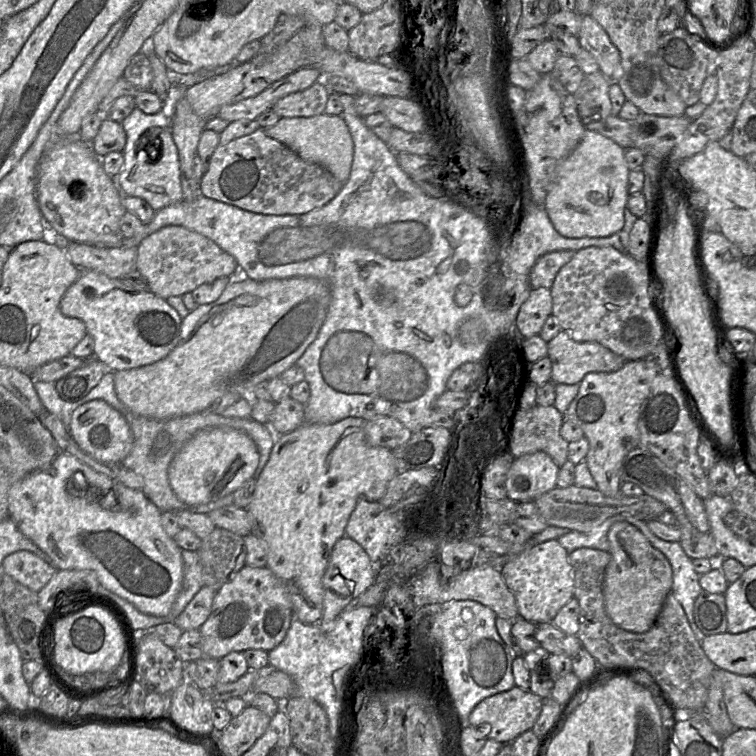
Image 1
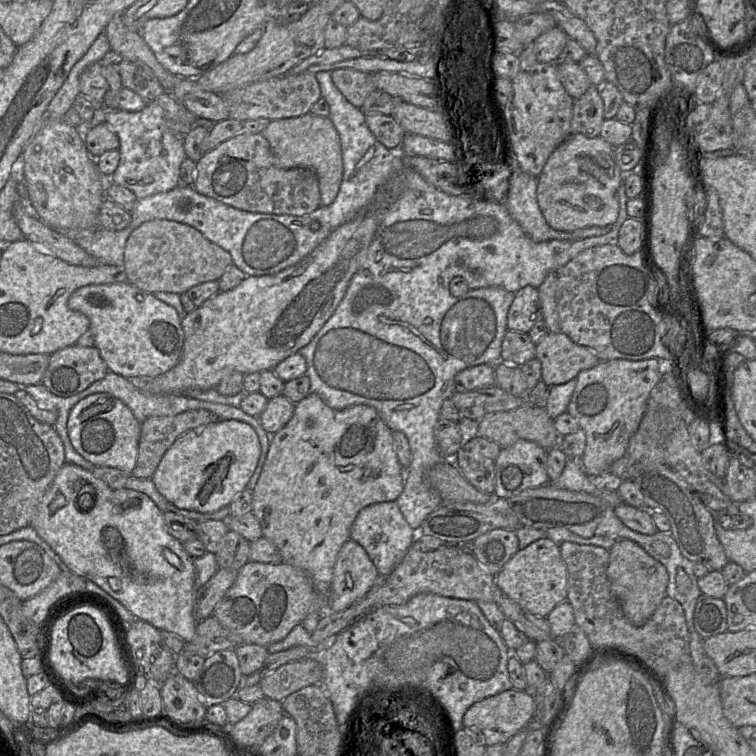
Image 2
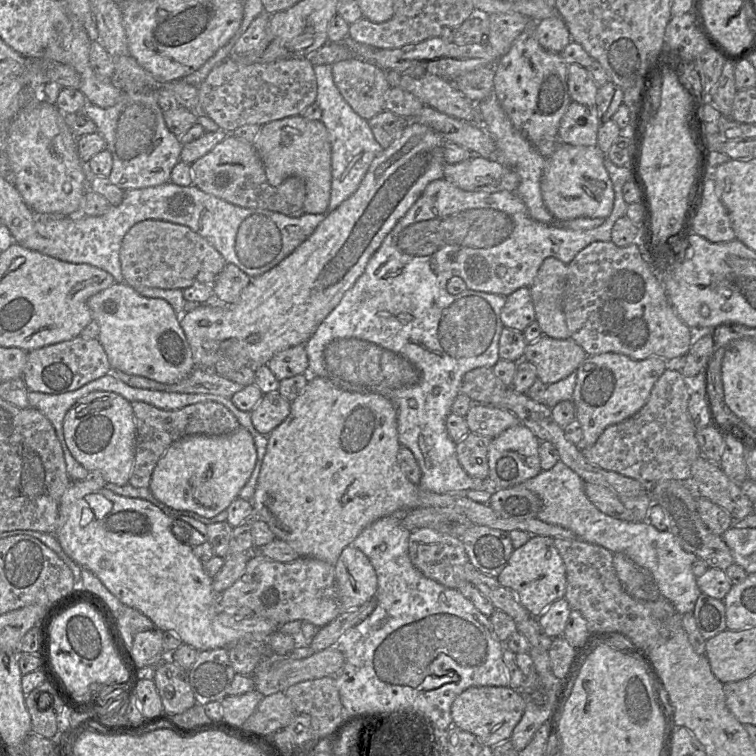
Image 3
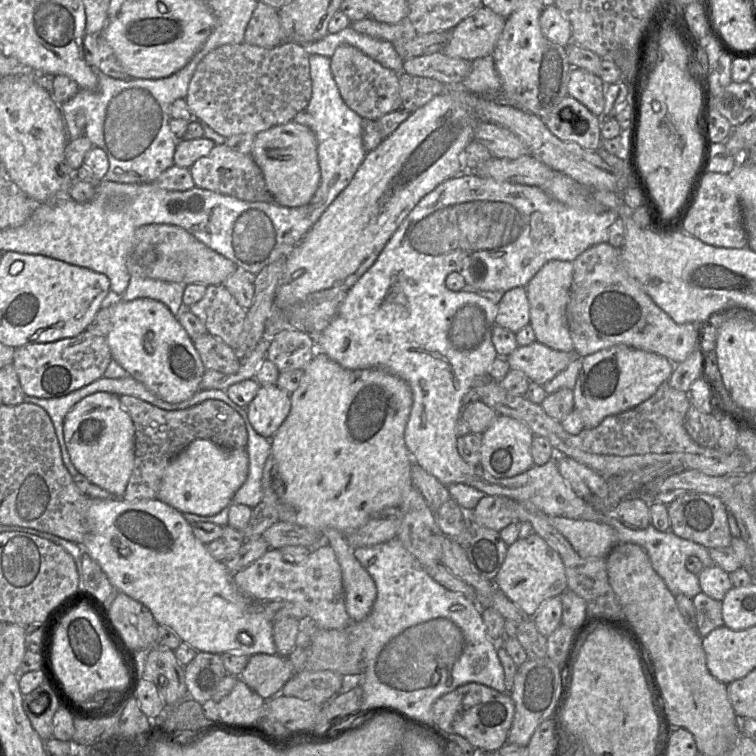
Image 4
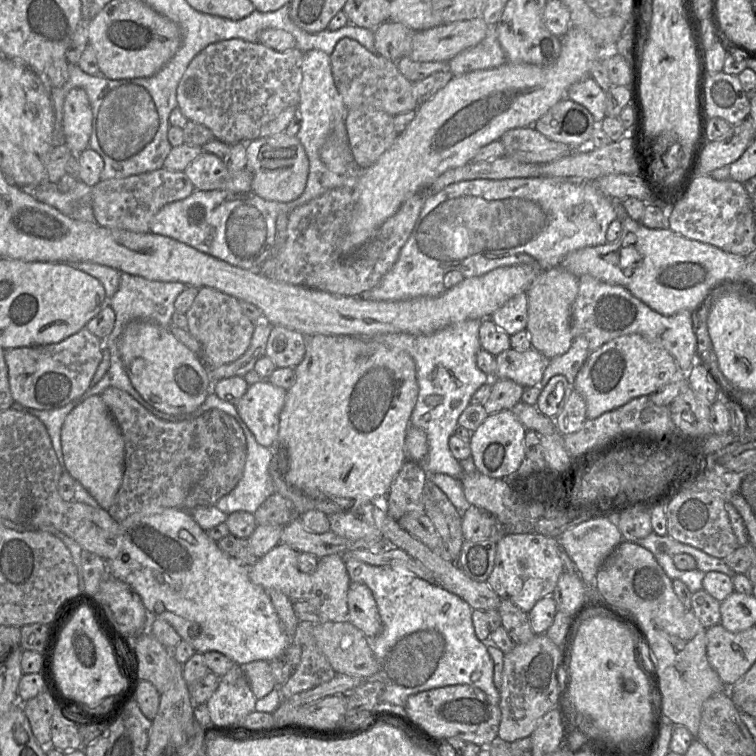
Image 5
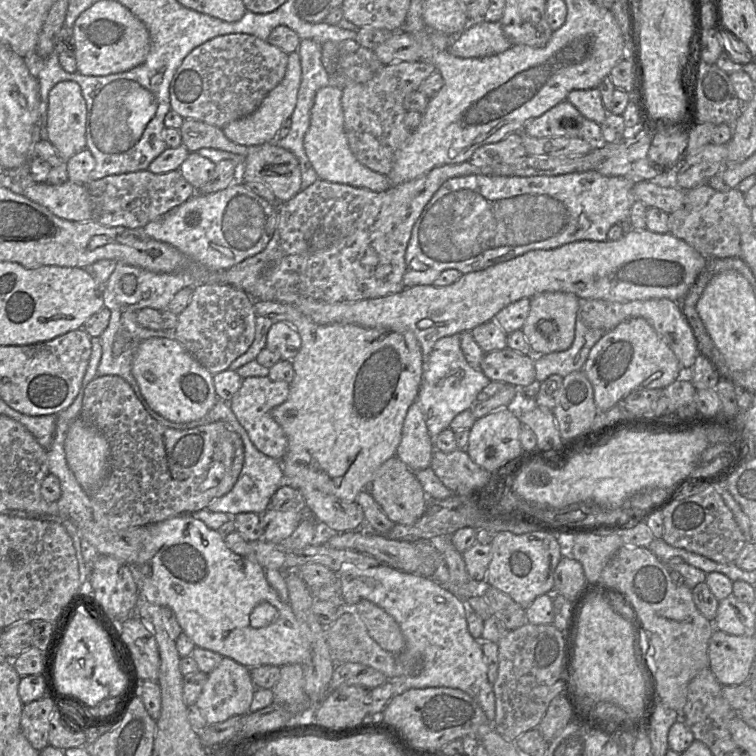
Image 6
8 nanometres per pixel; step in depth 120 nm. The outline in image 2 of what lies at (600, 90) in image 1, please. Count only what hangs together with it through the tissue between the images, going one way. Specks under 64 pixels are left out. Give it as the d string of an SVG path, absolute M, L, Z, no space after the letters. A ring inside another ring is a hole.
M591 85L581 97L573 101L571 134L581 133L588 138L595 138L600 135L604 119L599 88Z

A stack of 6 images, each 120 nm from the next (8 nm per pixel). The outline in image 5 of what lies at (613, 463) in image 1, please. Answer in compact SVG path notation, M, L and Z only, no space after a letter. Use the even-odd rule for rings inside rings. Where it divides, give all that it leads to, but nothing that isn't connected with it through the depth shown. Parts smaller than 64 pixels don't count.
M634 333L616 337L591 352L576 376L574 389L585 399L587 419L595 419L679 377L680 369L666 349Z

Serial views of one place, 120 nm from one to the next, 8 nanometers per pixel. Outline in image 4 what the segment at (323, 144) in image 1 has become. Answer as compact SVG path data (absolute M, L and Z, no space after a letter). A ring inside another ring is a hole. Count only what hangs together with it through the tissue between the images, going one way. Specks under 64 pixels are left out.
M293 120L255 135L251 156L261 169L272 201L287 207L305 205L315 194L321 178L317 140L312 129Z

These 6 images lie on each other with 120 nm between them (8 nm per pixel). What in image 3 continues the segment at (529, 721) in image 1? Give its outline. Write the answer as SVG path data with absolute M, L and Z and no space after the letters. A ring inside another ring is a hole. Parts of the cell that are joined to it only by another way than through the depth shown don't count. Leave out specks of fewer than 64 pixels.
M472 686L456 697L451 706L451 716L456 727L474 734L488 749L510 740L524 709L525 702L518 690L500 686Z

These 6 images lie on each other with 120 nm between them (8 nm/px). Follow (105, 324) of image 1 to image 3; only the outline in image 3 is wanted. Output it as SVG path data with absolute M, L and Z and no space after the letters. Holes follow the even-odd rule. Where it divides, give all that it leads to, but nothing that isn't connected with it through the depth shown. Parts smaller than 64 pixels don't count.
M115 282L91 296L87 305L92 320L100 327L98 340L111 369L164 384L179 382L195 369L192 352L177 314L164 299L144 297L125 282Z

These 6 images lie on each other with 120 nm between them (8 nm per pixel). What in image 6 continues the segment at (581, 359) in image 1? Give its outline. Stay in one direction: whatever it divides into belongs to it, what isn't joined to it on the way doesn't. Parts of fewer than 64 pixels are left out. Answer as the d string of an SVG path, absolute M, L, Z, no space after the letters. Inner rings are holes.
M508 347L502 350L495 350L484 355L479 369L491 380L500 381L506 384L523 388L536 380L535 361L533 360L533 352L530 348L529 354L522 354Z

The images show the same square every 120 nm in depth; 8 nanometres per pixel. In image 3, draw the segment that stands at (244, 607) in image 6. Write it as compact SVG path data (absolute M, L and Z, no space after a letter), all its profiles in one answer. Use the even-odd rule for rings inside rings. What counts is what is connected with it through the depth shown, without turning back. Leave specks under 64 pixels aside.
M86 480L72 481L64 492L59 505L58 528L54 533L62 550L81 568L92 572L123 605L136 609L143 615L148 617L161 631L173 632L184 644L196 649L197 651L212 650L217 648L228 648L237 643L248 643L254 645L262 654L269 654L269 646L267 639L265 641L242 641L245 640L244 634L236 630L222 626L216 621L216 614L219 611L219 595L217 595L212 587L213 579L205 571L203 562L194 554L193 548L188 544L180 542L172 533L173 517L166 515L160 508L151 502L140 498L128 498L119 496L112 491L99 487L94 482Z

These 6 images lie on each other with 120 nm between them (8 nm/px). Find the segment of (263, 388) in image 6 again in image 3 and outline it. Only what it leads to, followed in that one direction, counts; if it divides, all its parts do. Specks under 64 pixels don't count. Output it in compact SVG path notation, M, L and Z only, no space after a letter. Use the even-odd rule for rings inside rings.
M275 391L264 394L250 415L255 429L267 436L286 419L290 411L291 402Z

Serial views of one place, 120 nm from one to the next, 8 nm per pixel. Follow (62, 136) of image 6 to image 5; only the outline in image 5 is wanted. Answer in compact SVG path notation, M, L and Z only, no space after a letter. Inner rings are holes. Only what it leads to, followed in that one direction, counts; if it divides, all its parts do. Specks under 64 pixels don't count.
M73 88L63 106L64 144L73 155L79 155L89 145L92 130L92 110L84 89Z

